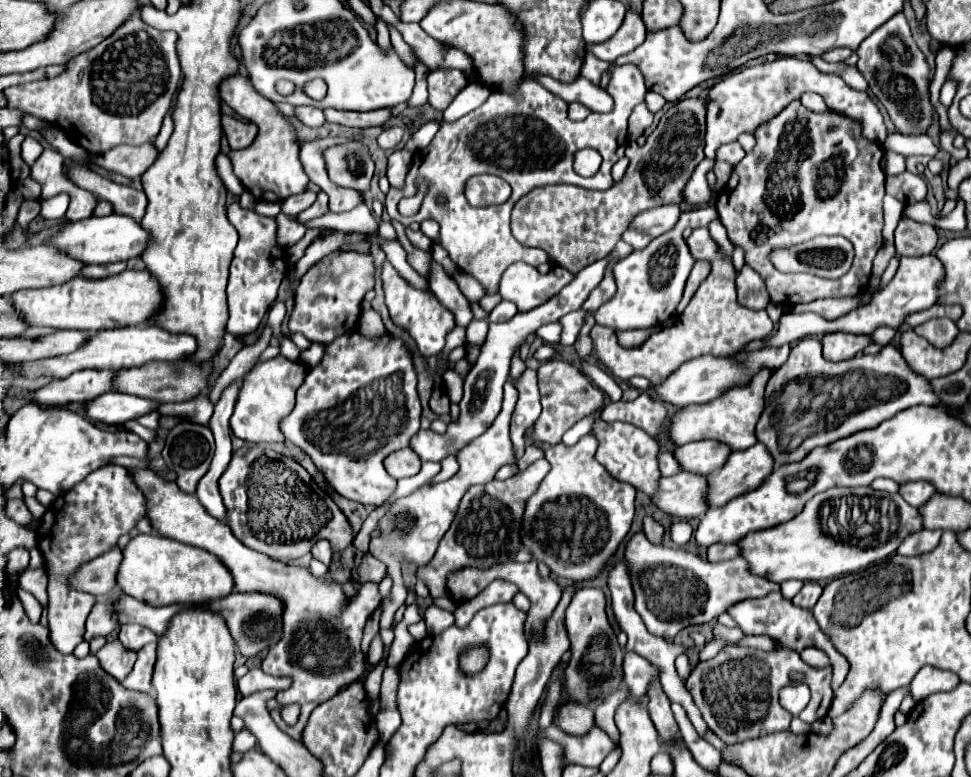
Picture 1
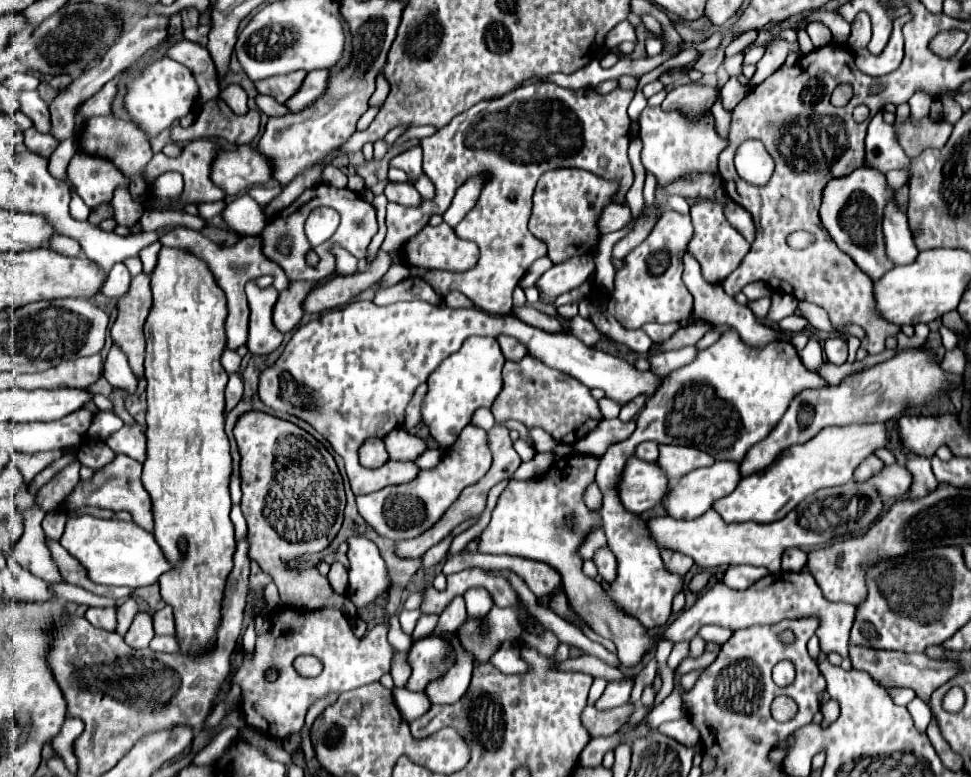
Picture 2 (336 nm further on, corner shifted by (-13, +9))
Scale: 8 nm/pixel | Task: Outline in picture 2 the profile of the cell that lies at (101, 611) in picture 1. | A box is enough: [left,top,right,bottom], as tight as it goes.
[13,504,63,583]

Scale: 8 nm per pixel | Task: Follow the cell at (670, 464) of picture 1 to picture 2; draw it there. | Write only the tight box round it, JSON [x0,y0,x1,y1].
[635,441,657,461]

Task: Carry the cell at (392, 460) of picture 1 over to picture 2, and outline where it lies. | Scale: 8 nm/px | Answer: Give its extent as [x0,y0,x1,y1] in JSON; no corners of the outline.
[359,437,389,469]

